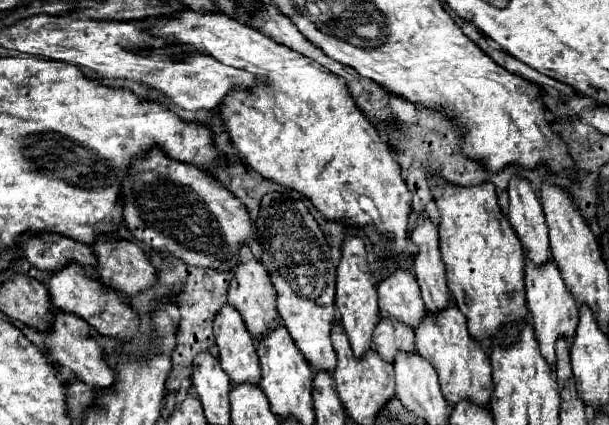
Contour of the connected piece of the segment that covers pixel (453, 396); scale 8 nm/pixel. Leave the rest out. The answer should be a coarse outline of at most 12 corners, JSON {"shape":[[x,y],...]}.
{"shape":[[454,301],[426,313],[416,351],[448,403],[488,405],[492,369]]}

